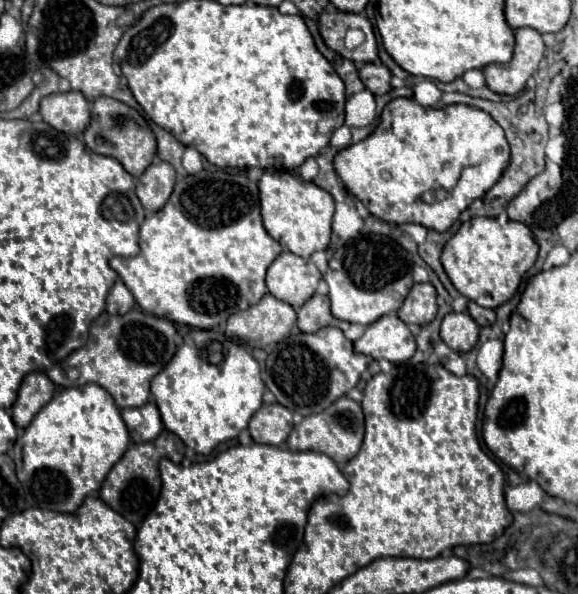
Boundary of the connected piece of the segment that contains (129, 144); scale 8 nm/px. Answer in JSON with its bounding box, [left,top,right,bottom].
[83,96,157,178]

